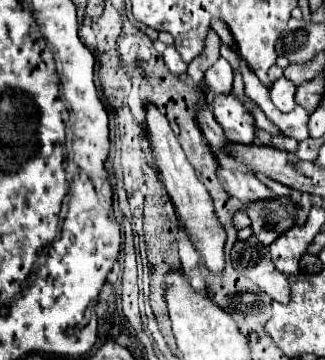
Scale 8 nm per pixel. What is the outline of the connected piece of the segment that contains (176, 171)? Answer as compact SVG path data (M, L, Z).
M148 106L148 114L146 114L146 126L148 126L148 140L144 144L146 152L148 152L148 160L150 164L158 170L160 180L164 182L178 216L184 222L186 232L190 234L190 240L194 242L194 246L198 248L204 264L208 266L210 272L222 272L224 268L224 240L226 240L226 232L220 226L220 222L214 216L214 208L212 208L212 198L206 190L206 186L198 180L194 168L190 166L190 162L184 156L184 150L180 148L168 120L164 114L158 114L158 110L154 106Z

